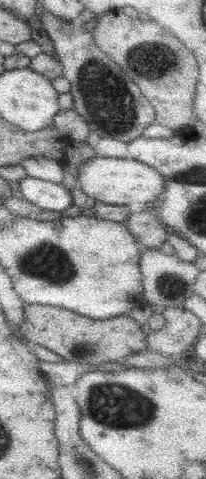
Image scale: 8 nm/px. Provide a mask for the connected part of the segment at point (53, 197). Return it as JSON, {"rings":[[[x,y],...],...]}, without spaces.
{"rings":[[[28,176],[24,180],[20,180],[19,184],[23,198],[45,212],[50,210],[52,212],[62,212],[73,205],[70,191],[62,184]]]}

